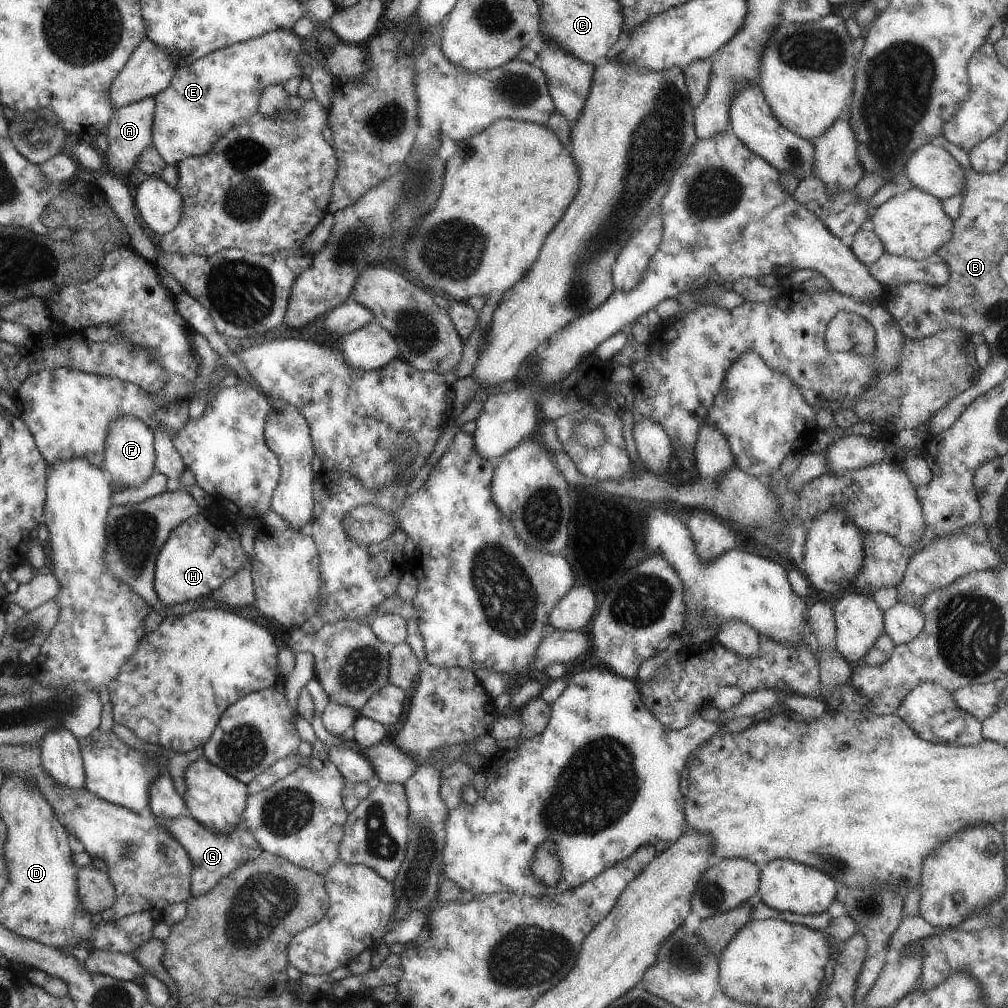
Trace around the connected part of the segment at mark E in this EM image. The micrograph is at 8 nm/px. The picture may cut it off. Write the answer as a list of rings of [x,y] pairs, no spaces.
[[[274,29],[259,37],[222,47],[208,53],[185,67],[177,66],[168,86],[155,98],[155,115],[151,128],[152,145],[160,153],[166,165],[177,165],[184,158],[206,154],[228,129],[247,123],[259,112],[259,96],[268,85],[281,85],[288,79],[304,77],[306,70],[298,63],[300,37],[291,29]]]

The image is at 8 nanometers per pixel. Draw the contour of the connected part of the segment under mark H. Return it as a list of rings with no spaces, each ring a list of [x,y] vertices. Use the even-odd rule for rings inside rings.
[[[200,512],[174,528],[162,545],[154,575],[157,597],[168,607],[210,596],[240,570],[245,559],[236,528],[215,526]]]

